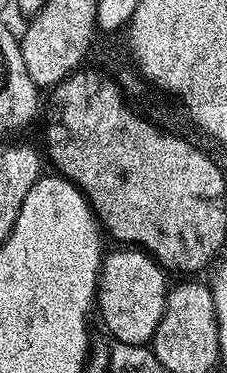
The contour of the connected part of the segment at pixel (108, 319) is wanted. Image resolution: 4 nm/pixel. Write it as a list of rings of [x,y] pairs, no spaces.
[[[121,247],[118,250],[118,253],[104,254],[97,280],[95,305],[99,313],[101,309],[101,321],[113,341],[148,346],[155,335],[155,327],[159,327],[159,319],[163,319],[167,273],[144,251],[133,247]]]

